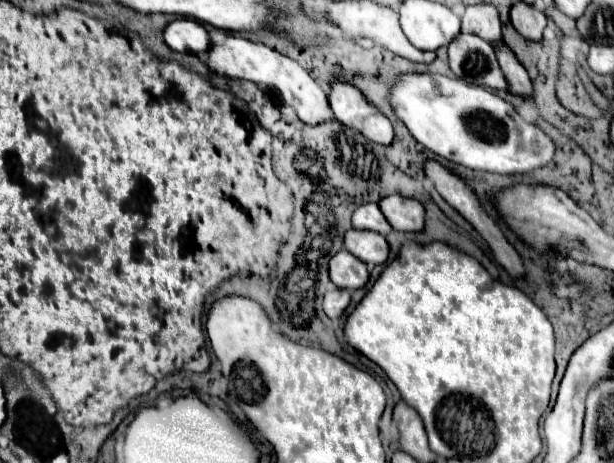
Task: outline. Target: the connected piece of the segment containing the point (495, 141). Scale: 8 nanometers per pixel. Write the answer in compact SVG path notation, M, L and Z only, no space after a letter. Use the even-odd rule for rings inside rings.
M401 73L391 85L391 93L387 103L391 105L393 113L399 121L405 123L409 133L417 143L427 147L439 157L445 157L453 163L465 165L469 169L477 171L489 171L489 173L529 173L531 169L545 167L555 153L553 141L537 127L521 119L517 109L497 97L495 93L479 87L479 85L467 85L461 79L451 79L445 75L433 75L433 73Z

